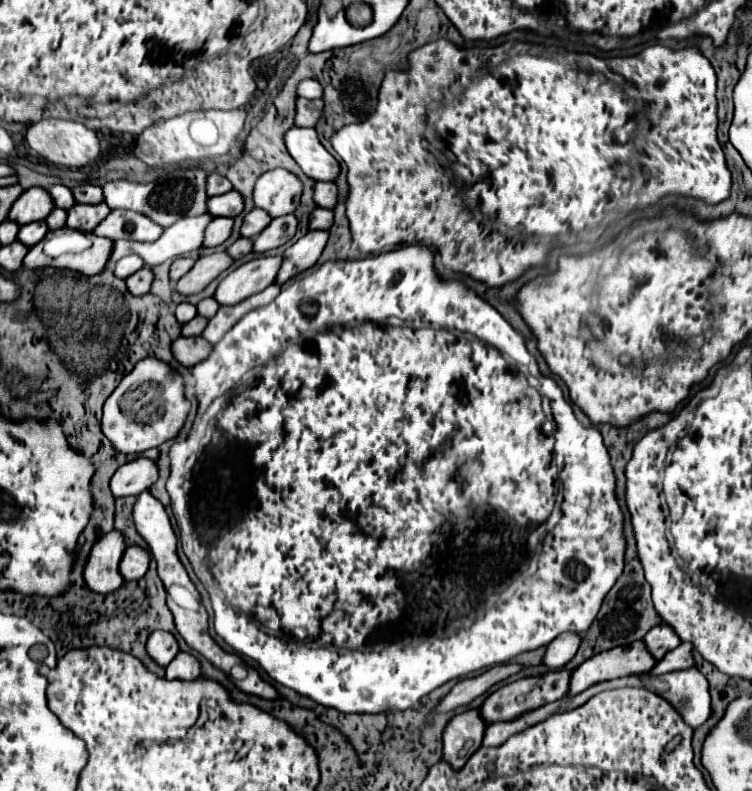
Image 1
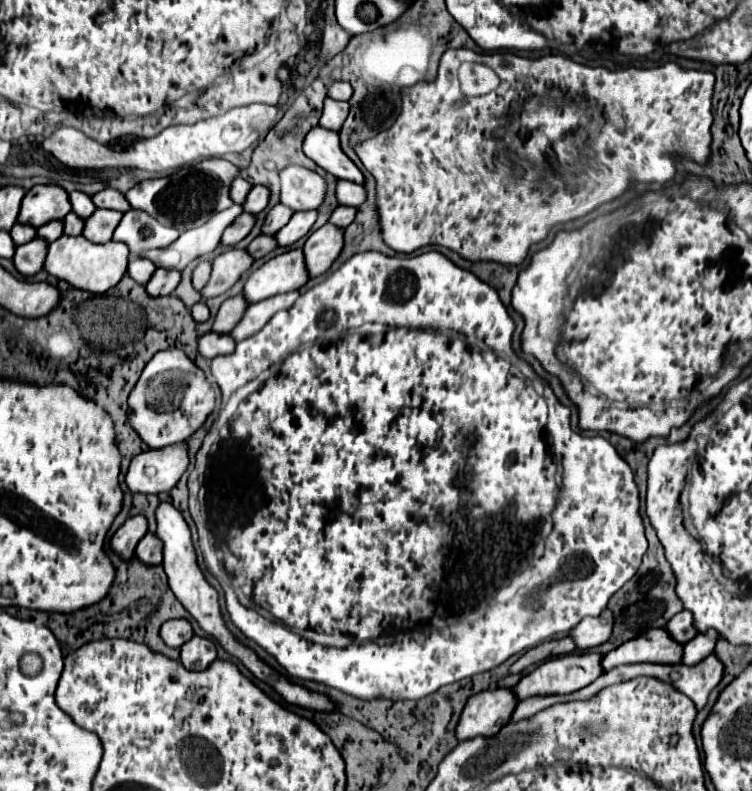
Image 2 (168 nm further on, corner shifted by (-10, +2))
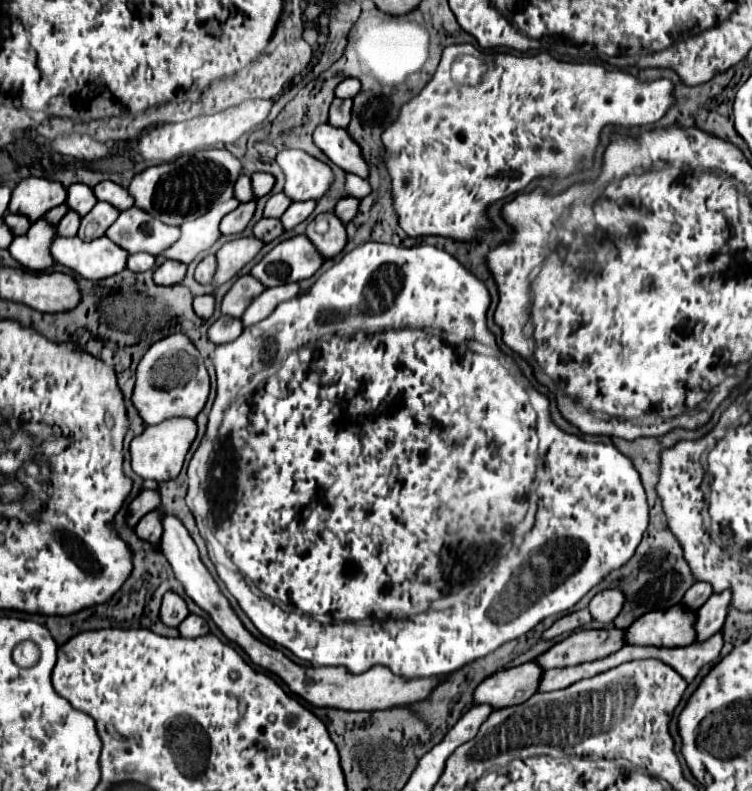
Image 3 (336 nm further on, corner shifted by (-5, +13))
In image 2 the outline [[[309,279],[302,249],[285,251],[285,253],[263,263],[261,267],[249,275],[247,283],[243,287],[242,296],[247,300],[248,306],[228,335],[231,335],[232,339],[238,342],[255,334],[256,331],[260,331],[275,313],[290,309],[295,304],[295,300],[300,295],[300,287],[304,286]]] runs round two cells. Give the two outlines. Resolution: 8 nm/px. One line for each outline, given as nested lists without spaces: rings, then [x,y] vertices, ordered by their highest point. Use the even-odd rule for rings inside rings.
[[[291,249],[255,269],[243,287],[247,304],[258,303],[273,295],[299,290],[309,280],[302,249]]]
[[[299,290],[288,291],[288,293],[273,295],[273,297],[263,299],[258,303],[248,304],[241,319],[233,326],[228,335],[231,335],[235,342],[243,341],[255,334],[256,331],[260,331],[275,313],[290,309],[299,295]]]

